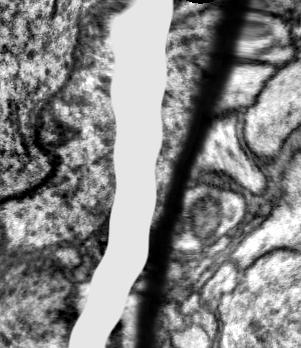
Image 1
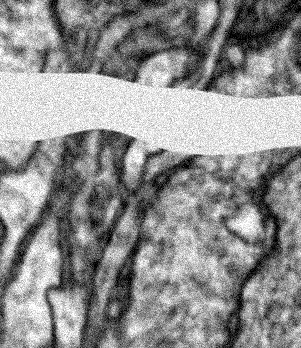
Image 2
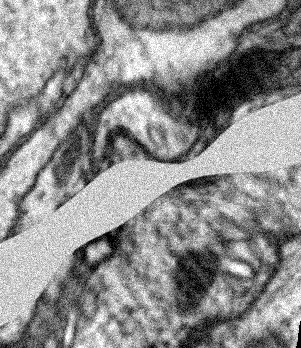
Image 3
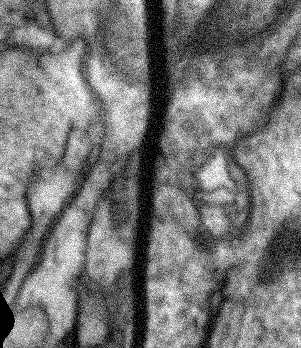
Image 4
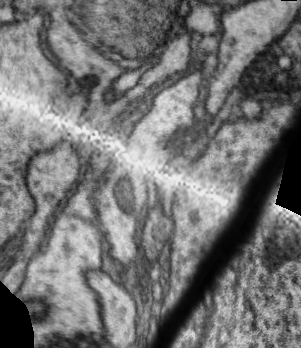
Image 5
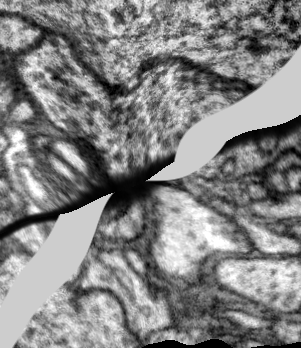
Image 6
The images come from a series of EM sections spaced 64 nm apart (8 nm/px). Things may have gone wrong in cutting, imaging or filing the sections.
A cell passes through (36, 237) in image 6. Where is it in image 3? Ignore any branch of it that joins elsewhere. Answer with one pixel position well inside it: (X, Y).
(48, 99)

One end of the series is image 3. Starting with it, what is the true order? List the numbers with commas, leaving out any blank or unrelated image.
3, 4, 5, 2, 1, 6

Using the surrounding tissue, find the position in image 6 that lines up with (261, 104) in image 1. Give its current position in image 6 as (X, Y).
(264, 264)

